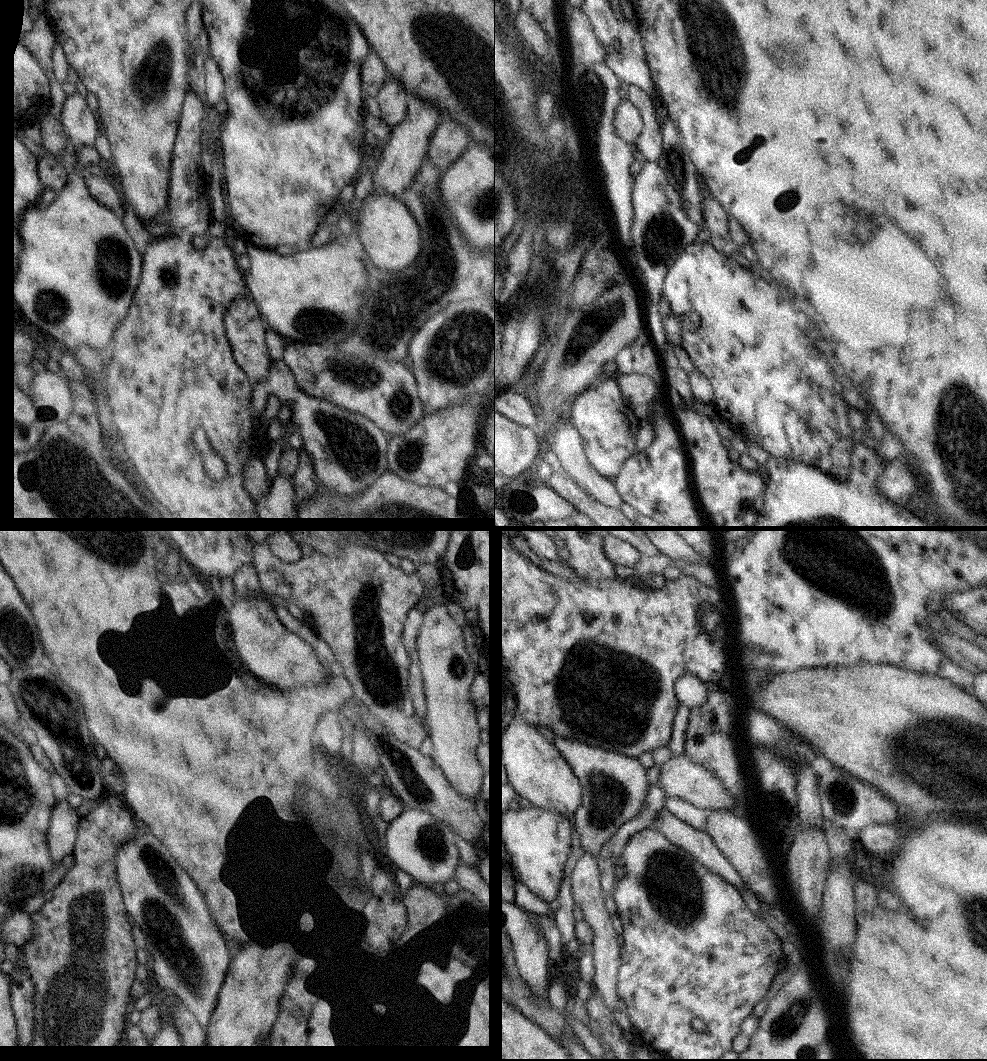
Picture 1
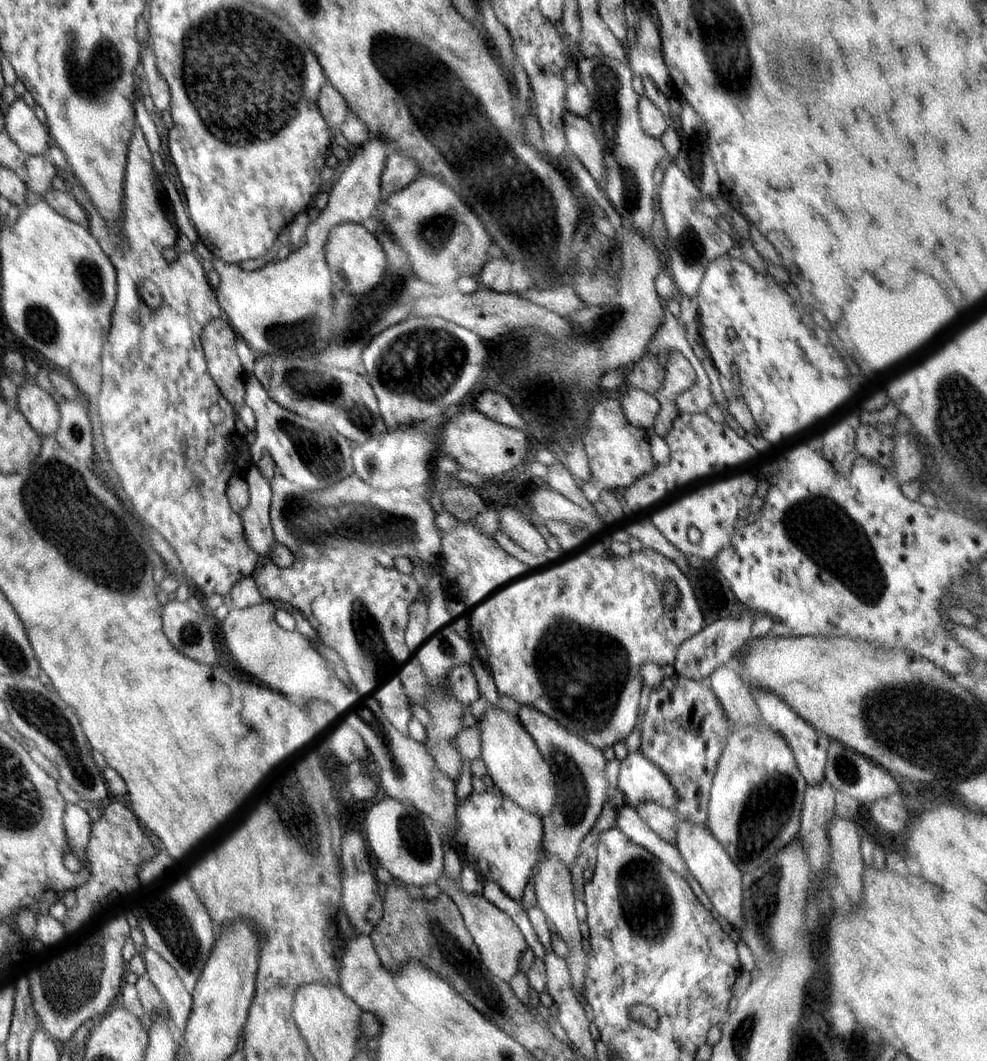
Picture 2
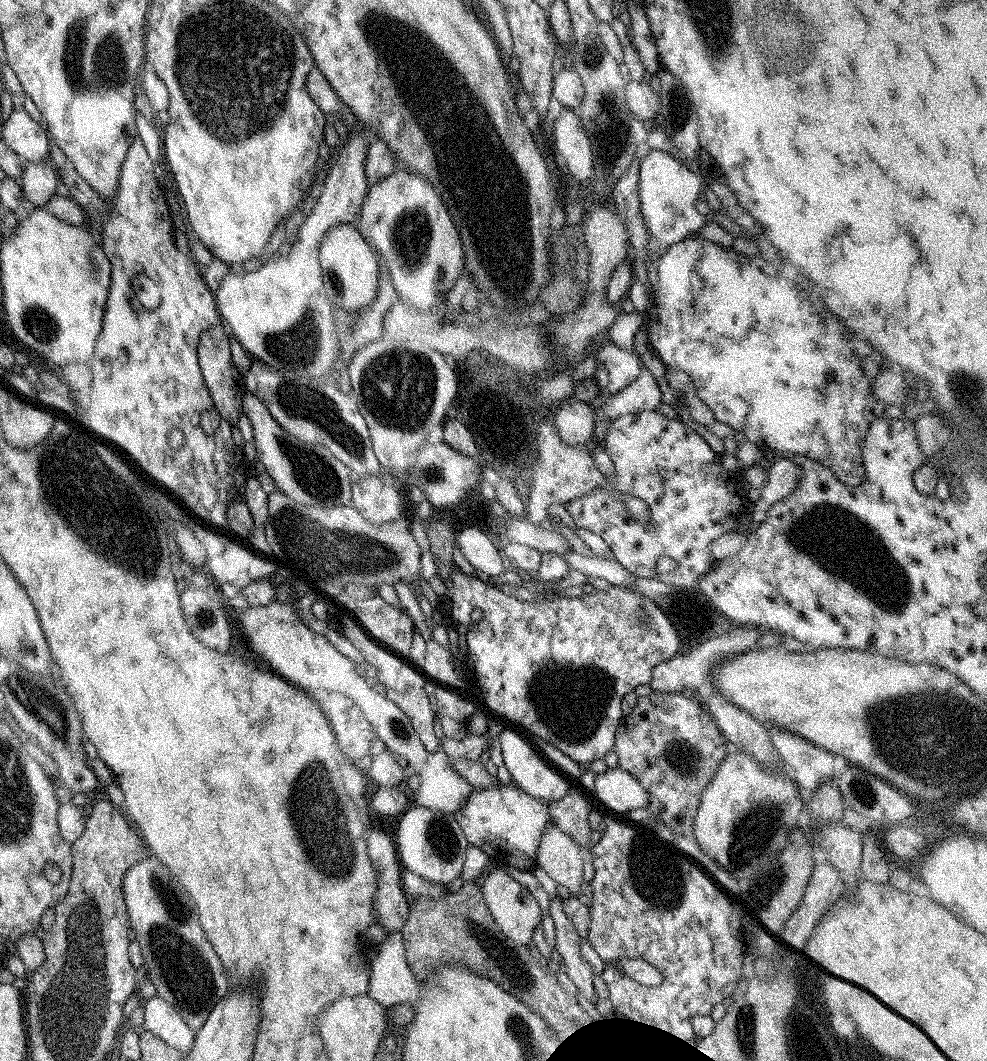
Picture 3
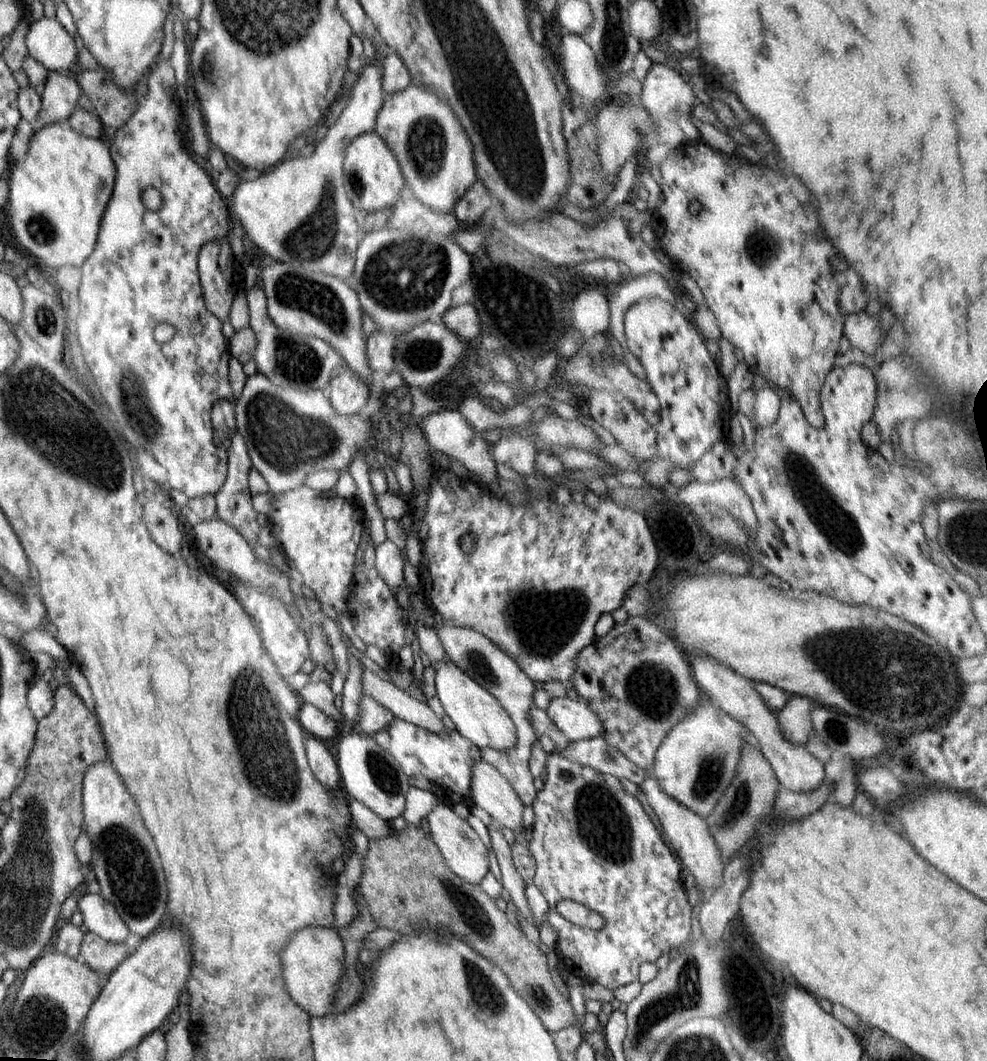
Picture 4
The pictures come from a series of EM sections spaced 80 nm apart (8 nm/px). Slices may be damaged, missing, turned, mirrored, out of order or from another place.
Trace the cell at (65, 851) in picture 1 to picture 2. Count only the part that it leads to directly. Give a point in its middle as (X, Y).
(78, 821)

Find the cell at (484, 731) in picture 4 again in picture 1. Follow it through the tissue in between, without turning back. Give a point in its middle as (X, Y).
(536, 771)

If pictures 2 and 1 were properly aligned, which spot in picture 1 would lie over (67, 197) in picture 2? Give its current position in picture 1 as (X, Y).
(108, 187)

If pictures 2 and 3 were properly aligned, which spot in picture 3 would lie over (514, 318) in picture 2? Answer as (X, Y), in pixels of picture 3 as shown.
(475, 337)

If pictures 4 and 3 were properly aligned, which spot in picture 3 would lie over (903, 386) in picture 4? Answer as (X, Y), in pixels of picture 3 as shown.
(954, 433)

